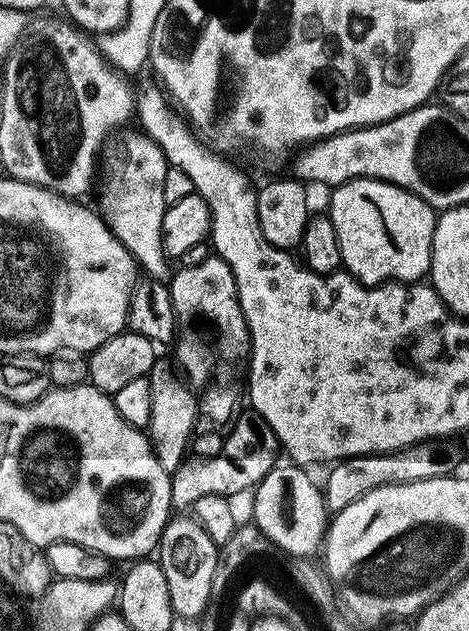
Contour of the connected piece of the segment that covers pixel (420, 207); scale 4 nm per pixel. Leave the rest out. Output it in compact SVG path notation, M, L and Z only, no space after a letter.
M351 180L331 189L332 205L326 208L334 222L343 267L361 284L420 282L432 266L432 239L437 209L405 188L384 180Z

